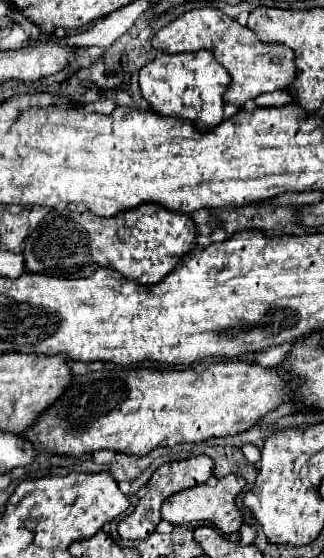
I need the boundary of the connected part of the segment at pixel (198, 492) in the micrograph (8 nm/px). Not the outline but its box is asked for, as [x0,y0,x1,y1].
[161,475,245,535]

